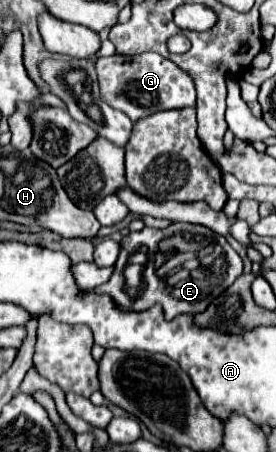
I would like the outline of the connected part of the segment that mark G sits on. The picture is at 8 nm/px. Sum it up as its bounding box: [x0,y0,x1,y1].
[97,52,195,122]

